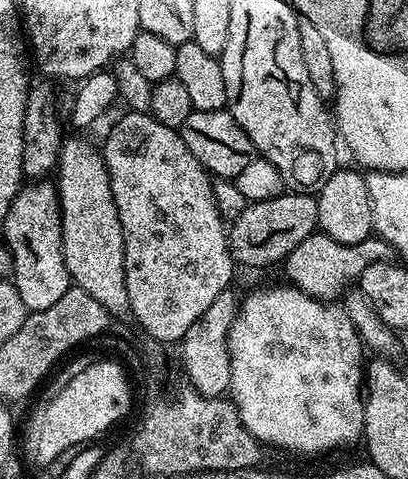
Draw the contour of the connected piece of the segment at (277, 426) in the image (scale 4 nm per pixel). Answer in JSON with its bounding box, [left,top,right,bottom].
[227,284,365,454]

